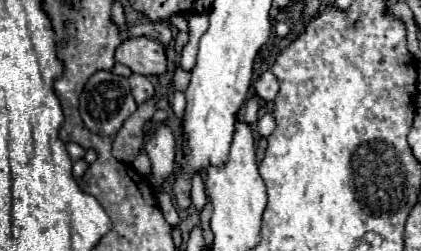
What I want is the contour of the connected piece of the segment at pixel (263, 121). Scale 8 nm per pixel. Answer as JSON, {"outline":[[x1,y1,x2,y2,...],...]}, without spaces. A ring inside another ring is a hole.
{"outline":[[266,110,266,114,258,120,258,134,260,134,260,136,270,136,272,130,274,130,274,126,276,126,274,116,272,116,270,110]]}

